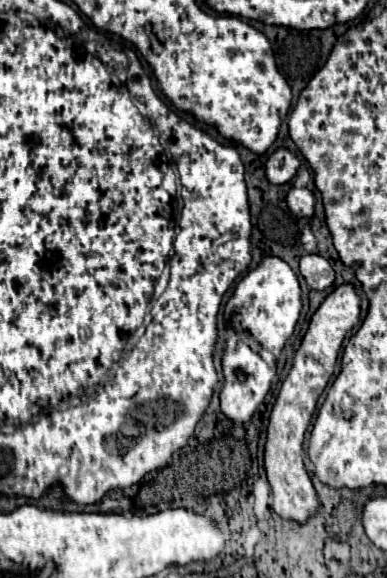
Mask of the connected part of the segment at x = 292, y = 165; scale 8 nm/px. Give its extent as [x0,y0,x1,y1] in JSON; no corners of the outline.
[266,148,298,184]

